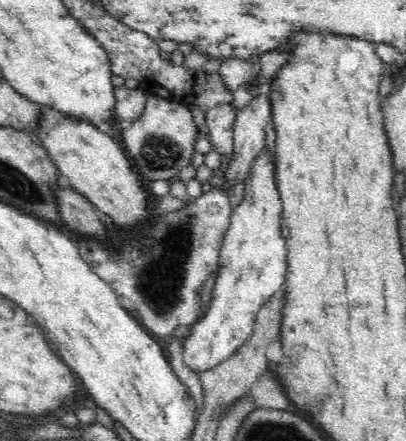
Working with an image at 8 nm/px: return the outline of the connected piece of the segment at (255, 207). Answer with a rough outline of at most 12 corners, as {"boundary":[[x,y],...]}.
{"boundary":[[263,149],[183,340],[191,374],[248,342],[284,287],[275,158]]}

